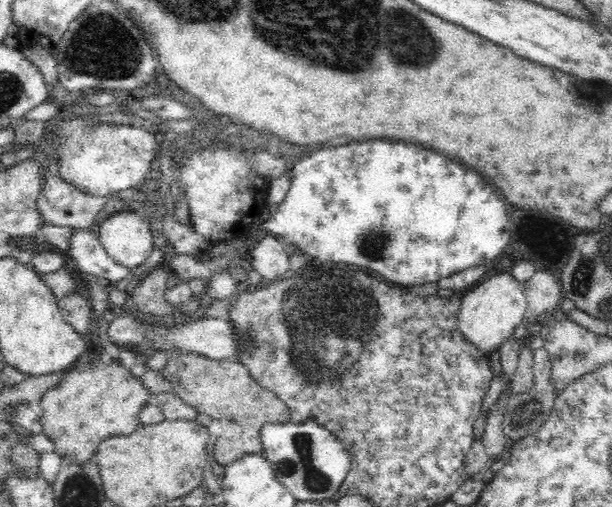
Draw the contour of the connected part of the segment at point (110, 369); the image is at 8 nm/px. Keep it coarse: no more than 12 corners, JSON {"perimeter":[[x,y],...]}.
{"perimeter":[[120,360],[76,364],[38,409],[76,464],[153,400]]}

